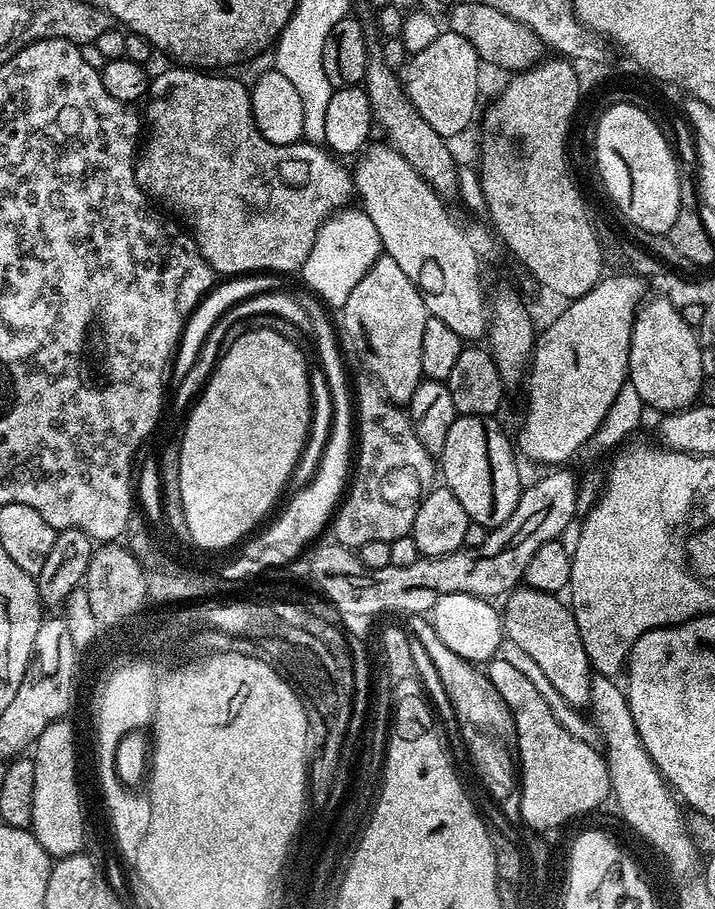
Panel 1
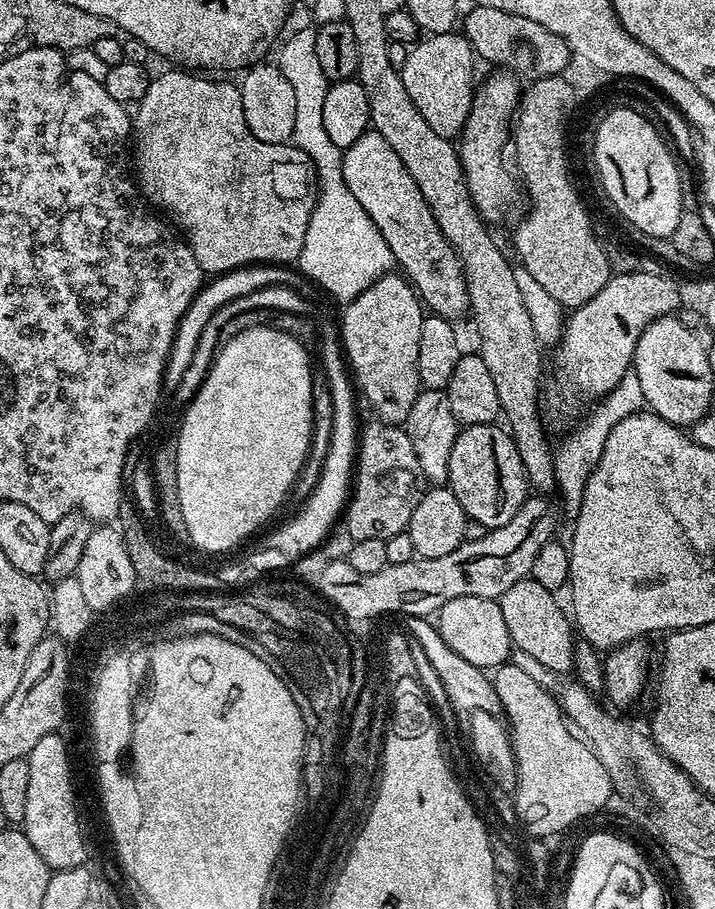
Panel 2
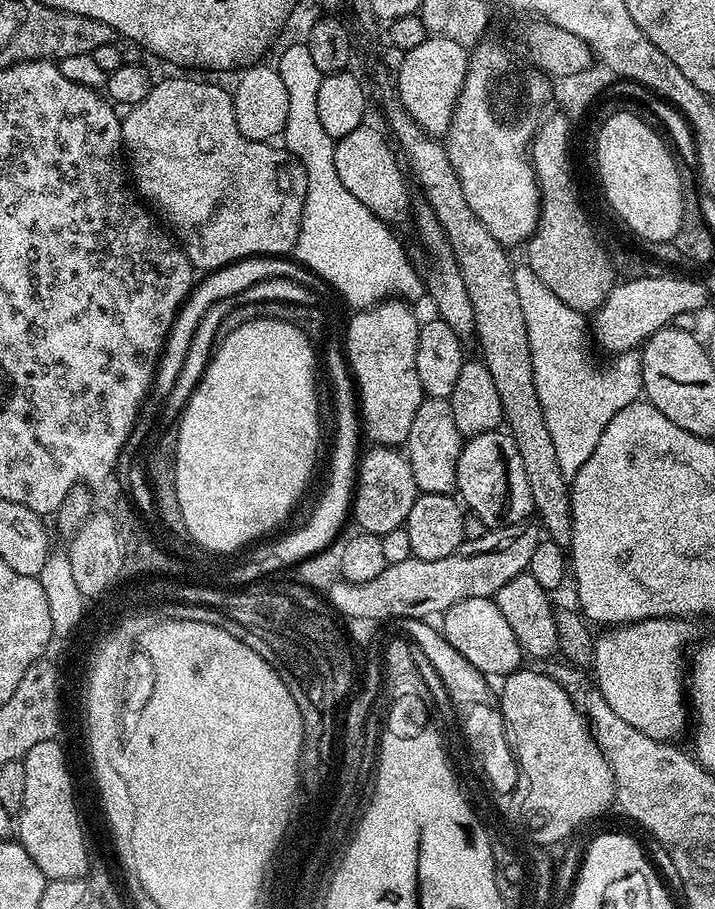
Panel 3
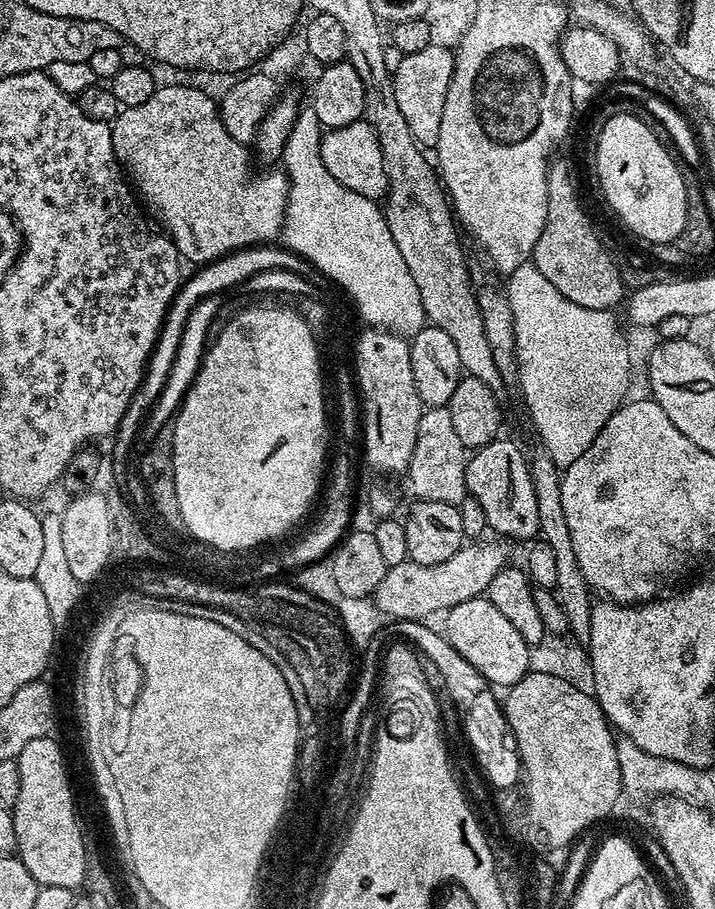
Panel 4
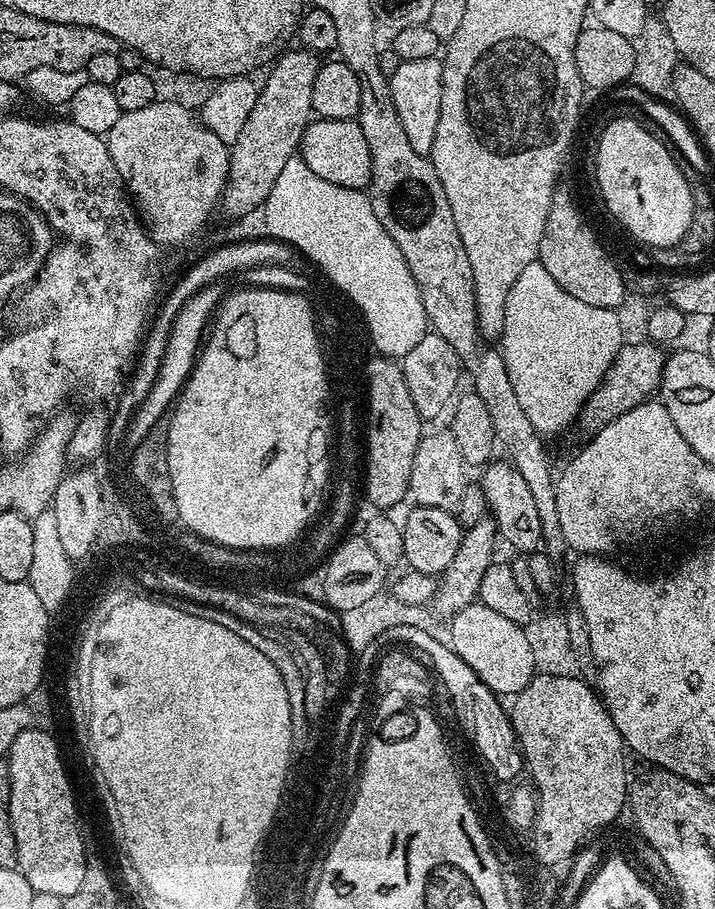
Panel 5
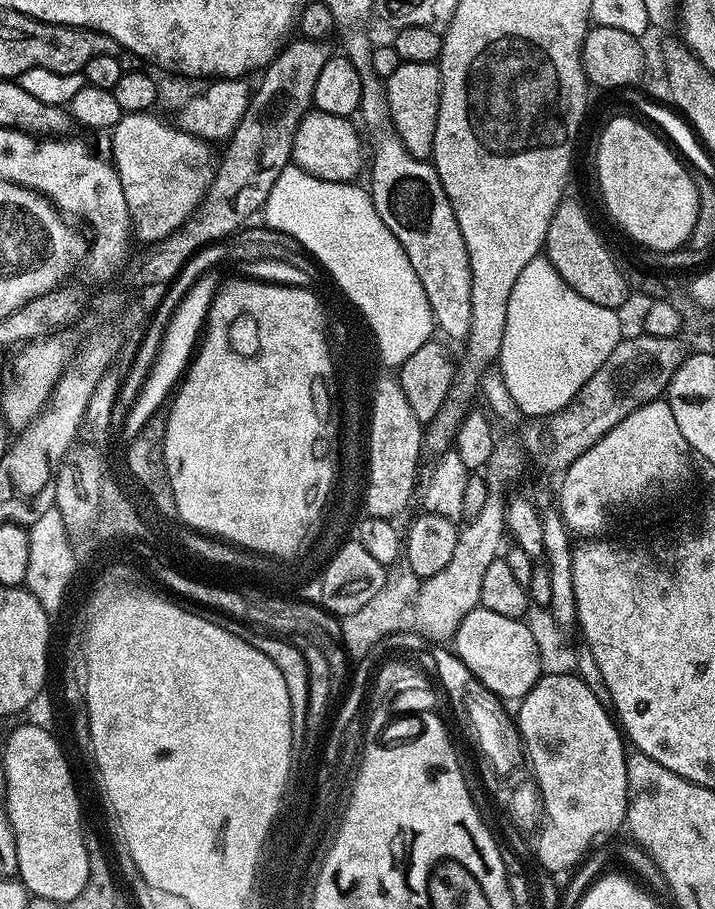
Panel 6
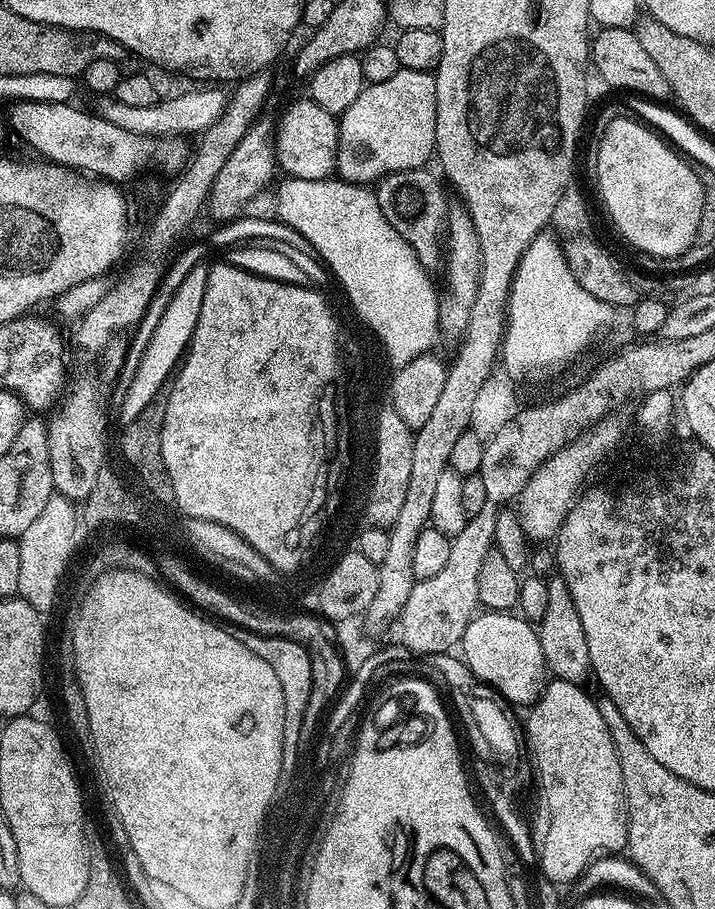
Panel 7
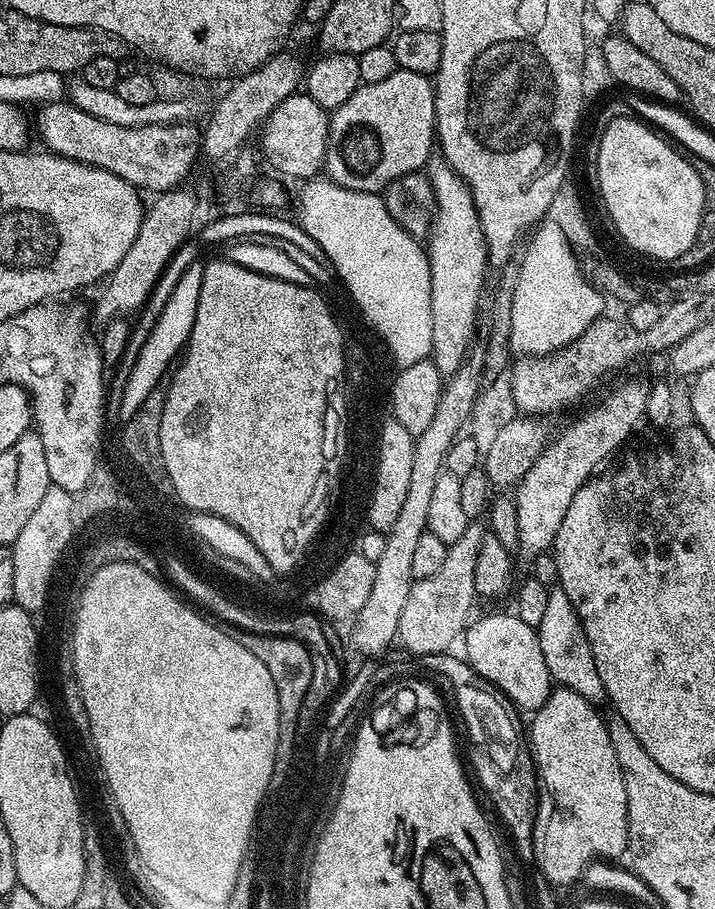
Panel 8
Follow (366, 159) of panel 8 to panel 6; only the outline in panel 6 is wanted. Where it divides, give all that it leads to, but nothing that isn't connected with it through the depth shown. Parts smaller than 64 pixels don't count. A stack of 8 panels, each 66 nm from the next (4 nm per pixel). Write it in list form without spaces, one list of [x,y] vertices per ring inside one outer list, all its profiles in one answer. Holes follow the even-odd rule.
[[[401,63],[386,82],[389,117],[406,150],[414,158],[428,160],[434,146],[434,126],[440,105],[440,70],[436,64]]]

